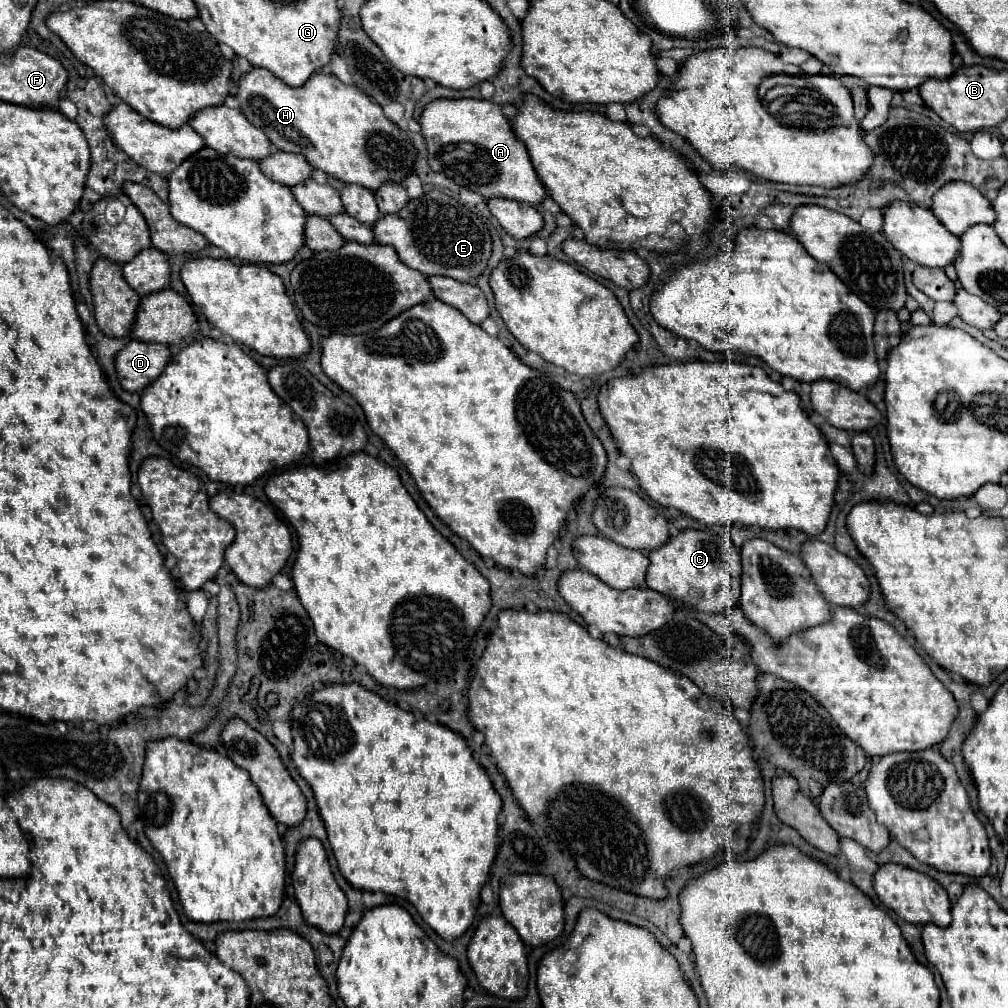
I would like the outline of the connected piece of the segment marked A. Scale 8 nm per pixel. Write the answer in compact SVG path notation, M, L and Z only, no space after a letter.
M434 100L420 118L428 144L428 164L444 172L458 186L482 194L484 198L508 198L538 206L548 198L548 190L538 178L526 146L516 138L510 118L490 100Z

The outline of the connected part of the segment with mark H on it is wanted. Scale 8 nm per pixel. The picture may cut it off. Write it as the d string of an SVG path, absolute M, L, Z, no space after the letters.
M252 68L252 72L240 78L236 98L240 100L242 112L248 116L248 120L258 128L268 130L266 134L278 150L304 154L314 168L346 184L360 184L368 190L378 190L384 182L390 180L400 184L406 176L414 172L414 162L418 152L414 146L410 146L406 134L390 118L386 118L380 104L372 102L356 86L340 82L334 74L318 72L316 76L310 76L306 84L292 88L280 78L272 76L272 72L264 68Z

